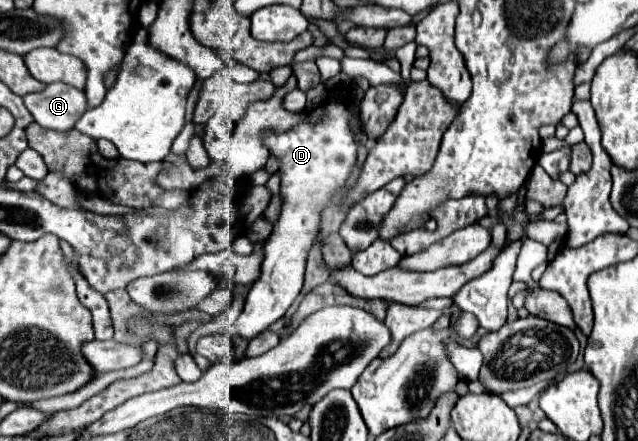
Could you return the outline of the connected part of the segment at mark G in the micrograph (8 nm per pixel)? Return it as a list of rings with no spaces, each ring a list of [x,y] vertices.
[[[65,82],[47,84],[41,92],[25,94],[23,102],[37,124],[59,132],[73,128],[73,122],[77,122],[87,108],[83,90],[77,90]]]

